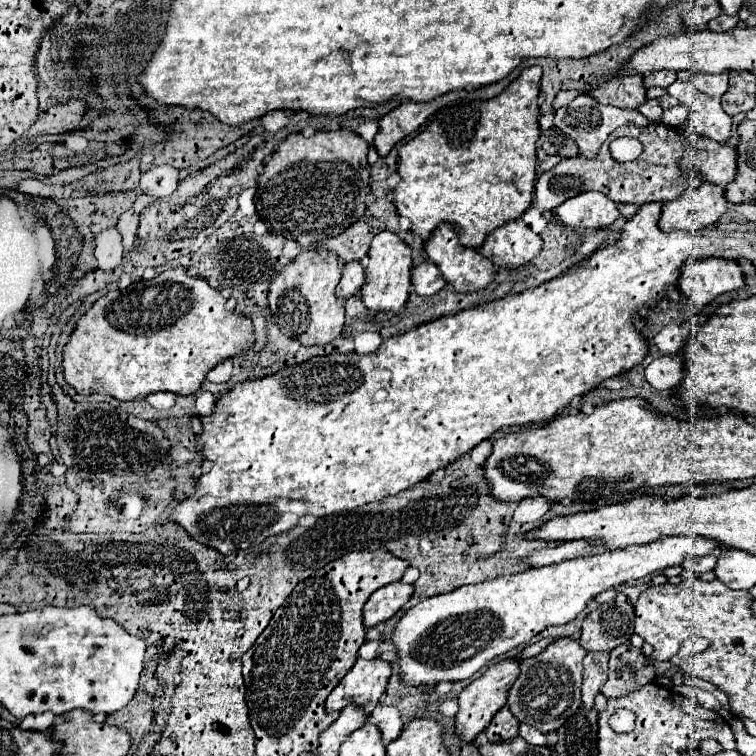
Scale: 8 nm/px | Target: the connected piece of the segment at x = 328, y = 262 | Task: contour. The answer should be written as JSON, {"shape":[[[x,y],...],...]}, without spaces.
{"shape":[[[311,248],[303,250],[273,278],[269,286],[269,308],[273,322],[285,336],[299,340],[303,346],[325,346],[341,334],[345,308],[335,296],[339,276],[339,256],[333,250]]]}

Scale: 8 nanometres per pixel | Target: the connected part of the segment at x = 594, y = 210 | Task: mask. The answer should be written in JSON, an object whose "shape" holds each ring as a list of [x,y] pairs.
{"shape":[[[581,192],[557,208],[557,218],[569,228],[607,228],[619,218],[617,204],[599,192]]]}

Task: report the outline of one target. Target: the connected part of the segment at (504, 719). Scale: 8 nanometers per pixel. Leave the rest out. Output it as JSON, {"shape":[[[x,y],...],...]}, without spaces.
{"shape":[[[507,706],[501,708],[501,712],[497,712],[491,720],[491,724],[485,728],[485,734],[489,738],[489,742],[503,742],[509,738],[515,738],[519,730],[519,722],[517,718],[511,714],[511,710]]]}

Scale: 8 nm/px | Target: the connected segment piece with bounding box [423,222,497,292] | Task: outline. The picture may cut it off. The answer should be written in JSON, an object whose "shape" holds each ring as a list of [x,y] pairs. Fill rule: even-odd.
{"shape":[[[441,222],[429,236],[429,240],[423,244],[429,260],[433,264],[437,264],[437,268],[441,270],[443,278],[457,290],[457,292],[473,292],[473,290],[483,290],[493,278],[495,278],[495,272],[497,268],[493,266],[493,262],[489,258],[485,258],[483,254],[479,254],[477,250],[473,248],[465,248],[459,244],[459,238],[455,234],[455,230]]]}

